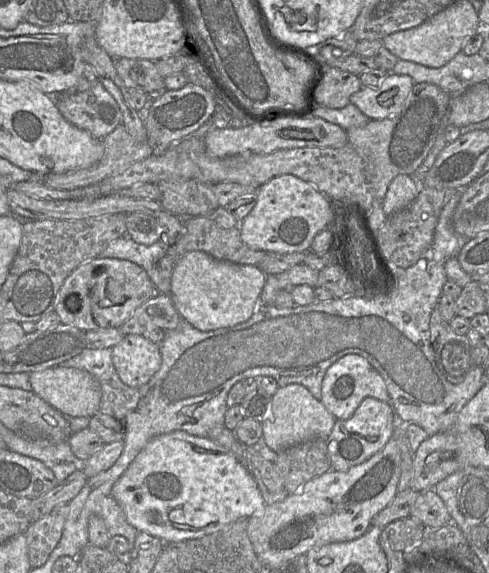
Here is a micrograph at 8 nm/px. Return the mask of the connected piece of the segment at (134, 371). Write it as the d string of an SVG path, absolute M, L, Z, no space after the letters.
M125 335L120 343L112 348L112 362L121 381L129 387L145 385L160 369L161 354L159 345L148 340L144 335Z

